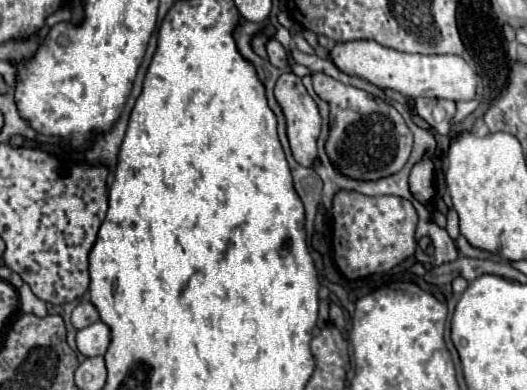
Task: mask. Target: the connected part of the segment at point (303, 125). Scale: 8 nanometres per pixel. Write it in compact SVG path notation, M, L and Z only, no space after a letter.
M283 73L277 79L275 97L277 97L277 103L281 105L281 109L285 113L285 119L287 119L287 137L289 137L295 161L303 167L311 167L313 161L317 159L317 139L319 139L319 133L321 133L321 115L319 115L317 103L307 93L301 79L293 73Z

